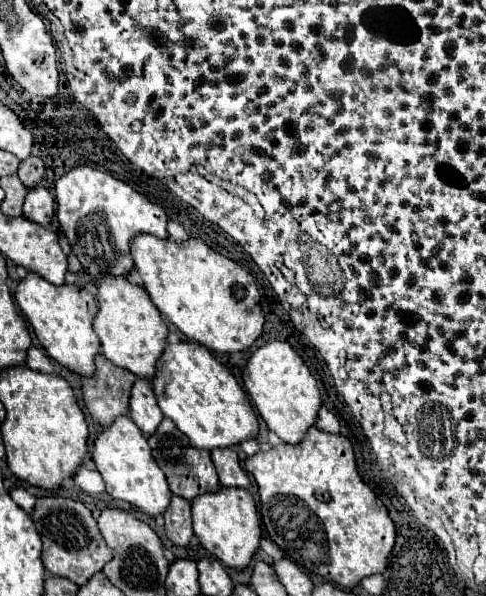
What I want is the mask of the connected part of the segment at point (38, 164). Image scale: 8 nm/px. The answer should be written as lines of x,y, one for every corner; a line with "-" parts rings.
29,156
27,160
23,160
19,164
19,172
17,172
19,180
27,186
27,188
35,188
43,176
45,176
45,164
39,156

